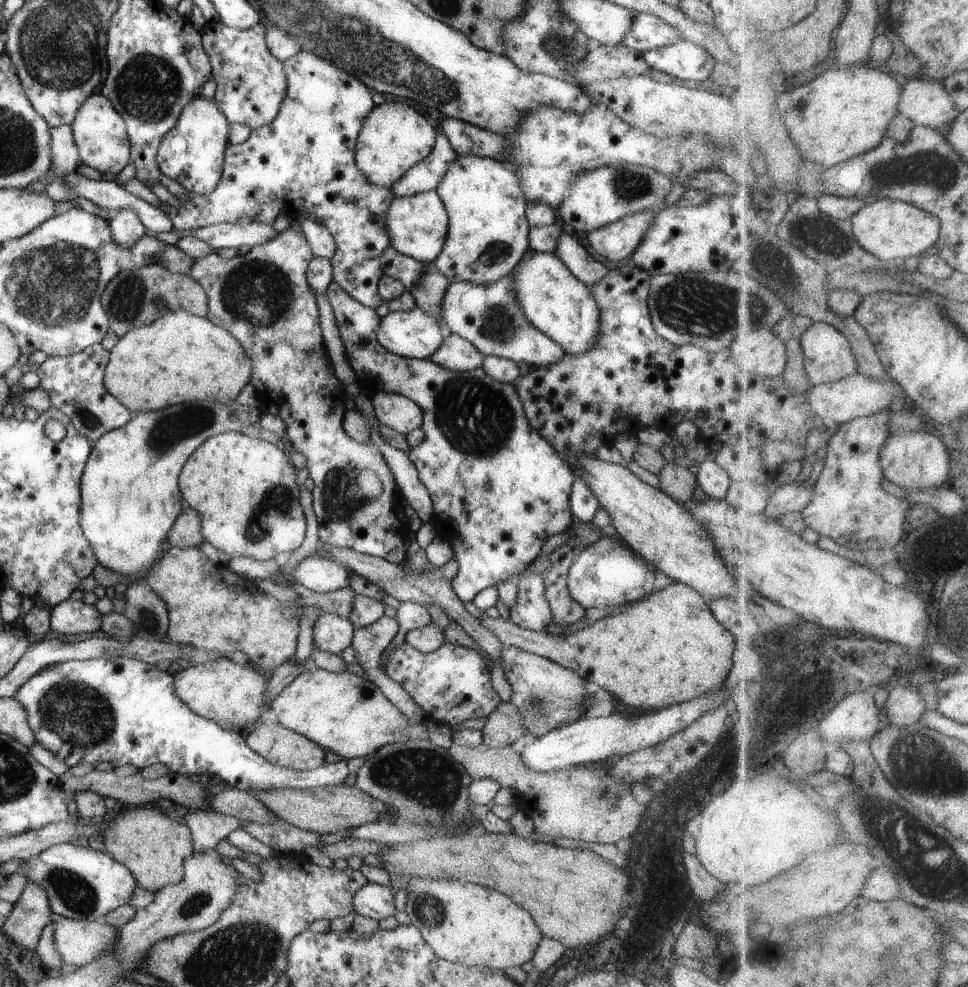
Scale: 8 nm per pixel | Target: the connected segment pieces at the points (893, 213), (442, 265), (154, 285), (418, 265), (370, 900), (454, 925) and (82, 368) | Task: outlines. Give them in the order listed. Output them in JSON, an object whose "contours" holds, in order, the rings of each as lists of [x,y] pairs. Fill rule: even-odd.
{"contours":[[[[900,200],[870,202],[869,206],[852,216],[852,220],[855,237],[860,244],[886,262],[900,263],[910,256],[919,257],[942,238],[942,220],[938,216],[932,216],[922,208]]],[[[459,156],[456,162],[448,166],[448,172],[436,192],[444,204],[449,222],[444,248],[432,263],[450,283],[467,281],[492,284],[520,263],[530,249],[529,228],[525,218],[527,202],[512,169],[487,157]]],[[[160,263],[142,266],[138,270],[122,270],[118,272],[112,278],[112,281],[108,282],[108,286],[104,288],[100,302],[102,308],[104,308],[104,312],[108,316],[110,330],[119,338],[134,328],[150,325],[160,318],[160,316],[163,316],[166,311],[181,309],[200,318],[208,316],[208,300],[202,286],[188,274],[172,273],[170,270],[166,270]]],[[[390,246],[382,252],[380,262],[382,262],[383,275],[400,280],[408,292],[414,290],[414,286],[426,274],[426,266],[422,262],[400,254],[394,246]]],[[[366,883],[353,896],[353,910],[379,922],[397,913],[393,898],[395,890],[376,883]]],[[[412,877],[405,891],[408,903],[405,911],[411,923],[421,932],[424,940],[431,946],[437,957],[451,963],[460,963],[467,967],[488,967],[504,971],[511,966],[521,966],[532,961],[540,942],[543,940],[534,918],[518,908],[508,896],[488,890],[482,885],[465,883],[459,880]]],[[[97,343],[73,356],[50,356],[36,370],[40,386],[48,392],[51,407],[66,414],[76,432],[88,442],[98,441],[104,434],[128,424],[134,416],[104,387],[103,379],[109,361],[110,352]]]]}

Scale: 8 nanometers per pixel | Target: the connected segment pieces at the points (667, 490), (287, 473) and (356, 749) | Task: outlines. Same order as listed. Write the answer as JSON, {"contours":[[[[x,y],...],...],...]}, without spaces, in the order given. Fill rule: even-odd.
{"contours":[[[[667,463],[658,476],[659,489],[680,505],[686,504],[688,500],[696,498],[699,494],[694,474],[682,466]]],[[[227,431],[208,438],[208,440],[188,458],[188,461],[184,464],[179,475],[179,490],[184,504],[200,514],[202,518],[202,528],[200,528],[200,530],[202,530],[202,536],[204,536],[206,542],[210,543],[214,548],[222,550],[222,552],[230,557],[244,556],[258,561],[270,561],[280,553],[294,552],[302,545],[305,539],[307,522],[302,506],[300,505],[300,488],[298,484],[296,484],[296,470],[297,468],[293,464],[290,464],[290,460],[288,460],[286,454],[284,454],[282,445],[270,444],[270,442],[260,440],[252,434]]],[[[327,670],[304,671],[297,676],[271,702],[271,719],[319,744],[324,750],[332,750],[344,760],[350,758],[368,758],[380,748],[394,743],[413,740],[428,740],[426,725],[422,722],[412,724],[404,713],[388,700],[383,692],[370,679],[349,671],[332,672]]]]}

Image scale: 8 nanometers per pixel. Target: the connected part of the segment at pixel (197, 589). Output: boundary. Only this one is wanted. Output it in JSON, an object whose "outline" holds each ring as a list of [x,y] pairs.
{"outline":[[[172,547],[156,564],[154,568],[150,568],[146,572],[146,576],[143,576],[143,580],[166,602],[166,608],[168,608],[169,616],[169,628],[167,630],[167,641],[170,641],[176,645],[189,645],[194,648],[204,648],[206,650],[212,650],[213,652],[243,652],[248,656],[249,663],[257,668],[262,670],[264,674],[270,675],[280,664],[284,664],[286,660],[291,660],[296,653],[297,639],[299,635],[299,619],[297,616],[297,610],[300,607],[297,602],[285,602],[284,600],[280,601],[270,594],[265,593],[258,585],[255,583],[256,580],[250,578],[244,578],[240,574],[234,574],[232,570],[229,570],[227,566],[221,566],[220,564],[214,564],[207,556],[198,548],[188,548],[180,549],[177,547]]]}

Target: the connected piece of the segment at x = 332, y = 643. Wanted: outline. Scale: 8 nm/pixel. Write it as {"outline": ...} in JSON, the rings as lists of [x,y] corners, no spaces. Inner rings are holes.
{"outline":[[[322,613],[314,622],[314,646],[318,650],[341,655],[351,646],[354,626],[345,616]]]}

